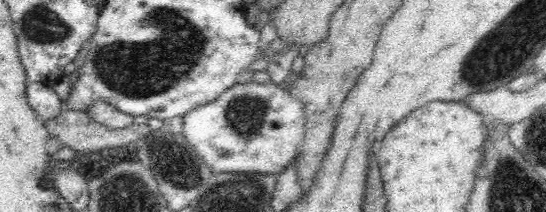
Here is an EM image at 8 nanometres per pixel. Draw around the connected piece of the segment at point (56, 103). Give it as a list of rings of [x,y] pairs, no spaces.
[[[28,81],[26,96],[40,120],[54,120],[62,112],[62,100],[53,87],[44,82]]]

